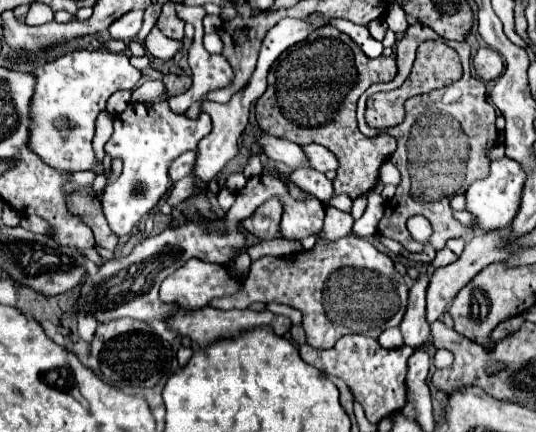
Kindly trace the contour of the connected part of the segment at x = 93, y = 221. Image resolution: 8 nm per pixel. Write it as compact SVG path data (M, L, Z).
M71 193L67 199L67 209L77 215L91 231L93 231L93 237L95 237L95 243L109 249L109 251L115 251L119 239L115 237L115 233L111 233L103 213L101 213L101 203L95 195L87 195L87 193Z

